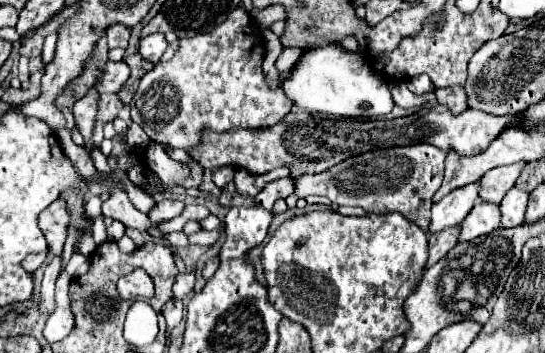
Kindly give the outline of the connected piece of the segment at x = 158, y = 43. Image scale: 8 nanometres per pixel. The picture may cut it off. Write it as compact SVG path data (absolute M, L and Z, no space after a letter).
M155 33L155 35L149 35L149 37L143 37L143 39L141 39L139 53L141 53L145 59L157 63L157 61L161 59L161 55L165 53L165 49L167 49L165 35L163 35L163 33Z

